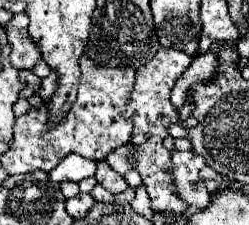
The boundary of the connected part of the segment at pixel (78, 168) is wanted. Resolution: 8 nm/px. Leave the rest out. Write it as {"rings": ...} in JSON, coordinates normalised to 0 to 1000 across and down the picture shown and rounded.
{"rings":[[[281,684],[225,747],[209,747],[201,791],[217,791],[217,809],[257,809],[257,800],[321,809],[329,791],[378,782],[378,764],[386,764],[386,720],[345,711],[313,684]]]}

